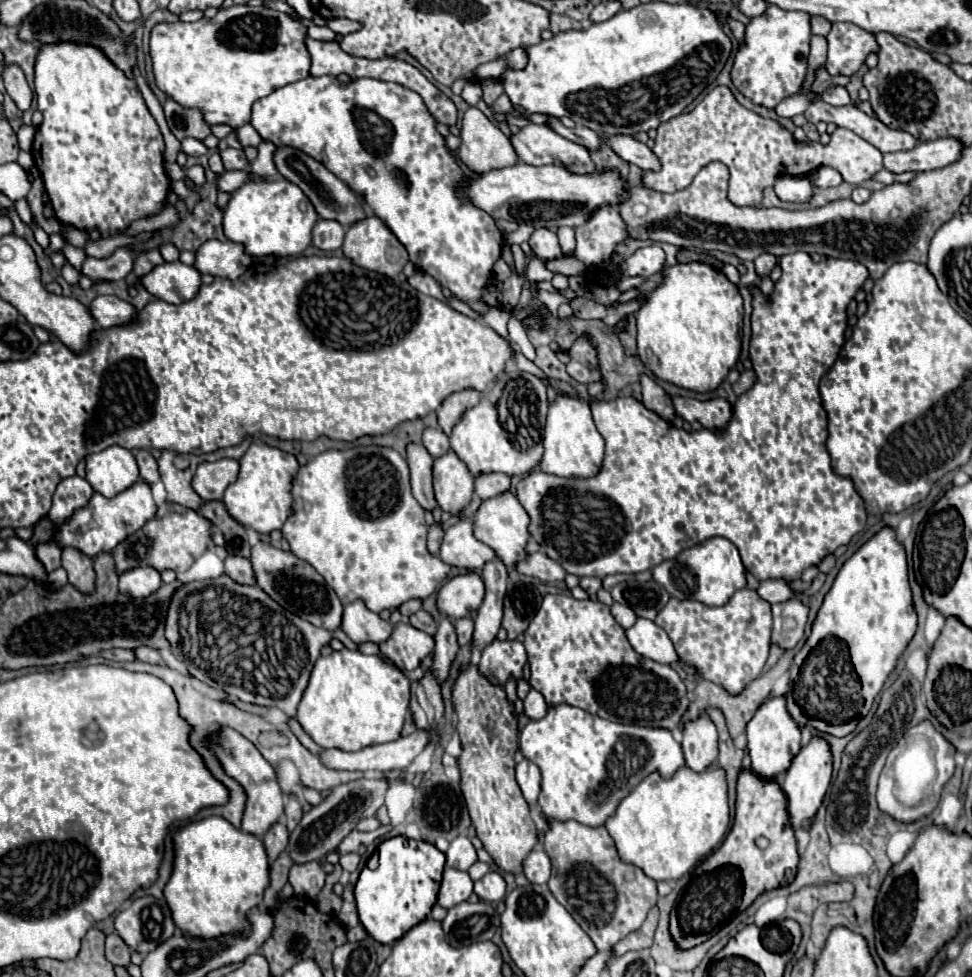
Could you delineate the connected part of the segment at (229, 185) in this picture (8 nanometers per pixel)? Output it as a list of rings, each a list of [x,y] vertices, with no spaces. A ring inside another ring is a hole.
[[[224,171],[220,177],[218,177],[218,189],[220,191],[236,191],[238,187],[242,187],[244,183],[248,183],[252,177],[248,171]]]

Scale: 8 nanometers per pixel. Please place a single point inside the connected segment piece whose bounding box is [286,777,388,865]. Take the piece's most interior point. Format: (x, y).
(323, 827)

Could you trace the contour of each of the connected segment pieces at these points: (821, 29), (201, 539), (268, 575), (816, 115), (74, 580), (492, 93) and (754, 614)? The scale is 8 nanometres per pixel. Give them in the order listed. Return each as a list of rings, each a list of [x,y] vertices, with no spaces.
[[[812,16],[811,18],[811,33],[813,35],[826,35],[830,31],[830,21],[826,21],[824,17]]]
[[[172,505],[170,513],[164,515],[162,519],[154,517],[150,519],[142,529],[132,533],[128,539],[116,545],[112,551],[114,567],[116,573],[122,575],[130,569],[136,567],[154,567],[158,571],[172,569],[174,573],[184,573],[190,569],[190,565],[208,549],[210,545],[210,521],[206,521],[200,513],[182,507],[182,505]]]
[[[256,543],[252,547],[252,565],[254,565],[254,573],[256,573],[256,585],[266,591],[270,597],[274,597],[274,601],[278,601],[278,605],[282,605],[284,609],[290,609],[290,613],[310,621],[316,627],[324,627],[328,631],[336,631],[342,625],[342,613],[344,607],[338,599],[338,595],[328,589],[324,577],[320,573],[316,573],[316,569],[312,565],[308,565],[306,561],[294,557],[292,553],[286,553],[270,543]]]
[[[812,103],[804,111],[806,119],[816,125],[818,121],[824,123],[836,123],[838,127],[850,129],[874,147],[878,147],[882,153],[890,151],[910,151],[918,145],[918,139],[906,131],[896,131],[886,127],[880,119],[868,117],[862,113],[856,105],[844,105],[844,107],[832,107],[828,103]]]
[[[66,547],[62,551],[62,567],[68,573],[70,585],[74,585],[80,593],[90,595],[96,589],[96,571],[94,559],[78,551],[76,547]]]
[[[488,79],[488,81],[482,81],[480,83],[482,85],[482,91],[484,91],[484,101],[486,101],[486,105],[488,107],[492,107],[492,103],[500,97],[500,93],[502,93],[502,85],[500,85],[500,81],[498,79]]]
[[[754,589],[736,591],[722,607],[706,607],[690,599],[670,599],[654,623],[670,635],[684,663],[694,665],[702,679],[718,683],[732,693],[738,693],[746,683],[756,679],[768,659],[772,625],[770,603]]]

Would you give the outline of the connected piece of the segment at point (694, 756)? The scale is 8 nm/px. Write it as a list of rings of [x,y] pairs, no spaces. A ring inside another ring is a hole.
[[[700,717],[694,723],[688,723],[684,727],[684,739],[682,739],[682,751],[686,765],[702,773],[708,767],[712,767],[718,759],[718,733],[710,717]]]

